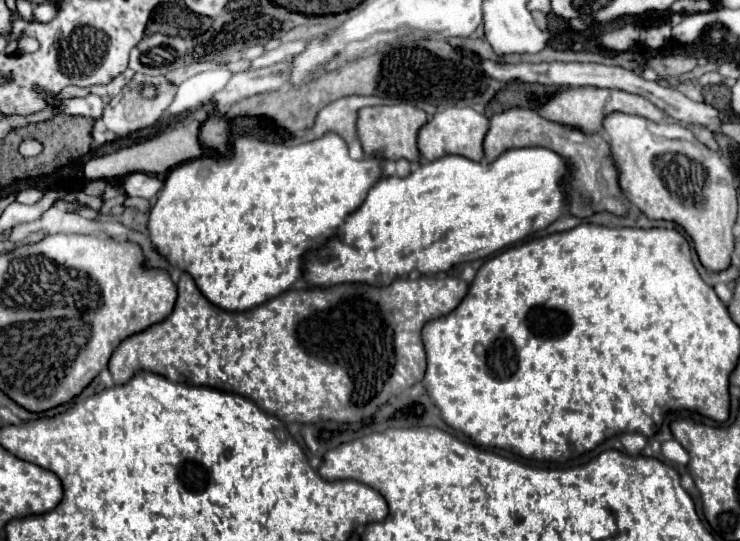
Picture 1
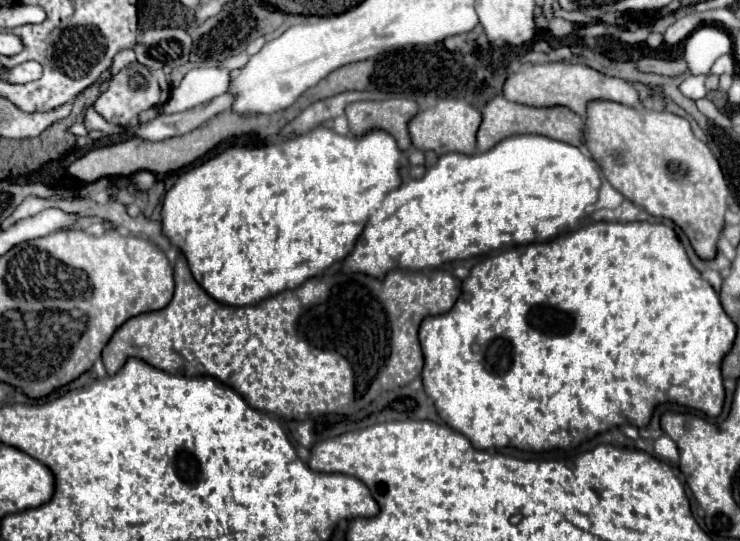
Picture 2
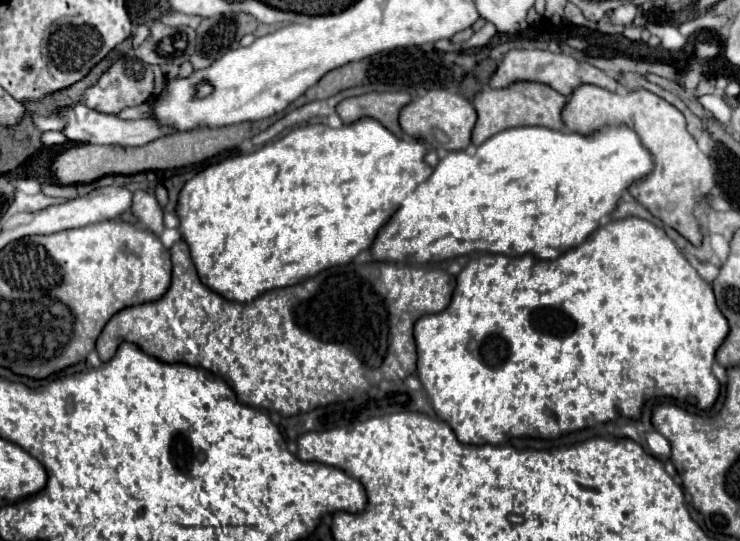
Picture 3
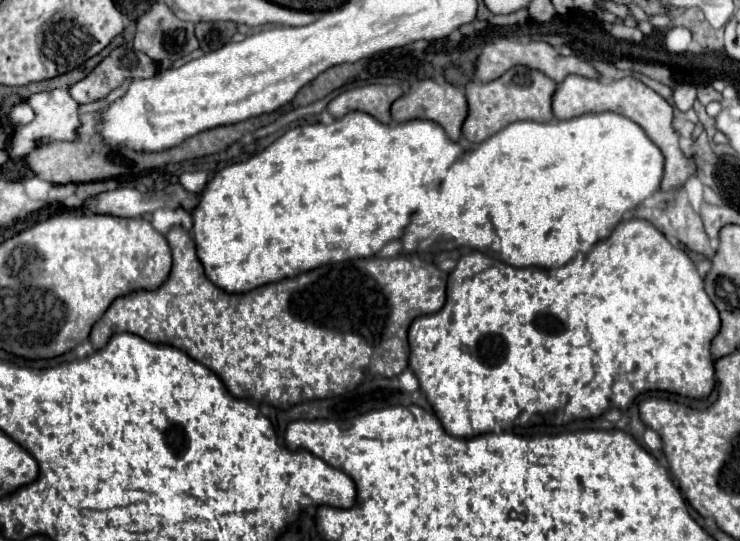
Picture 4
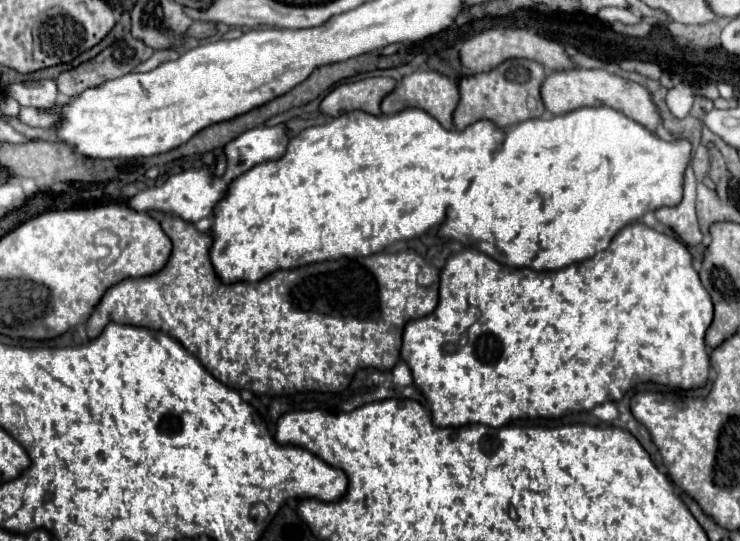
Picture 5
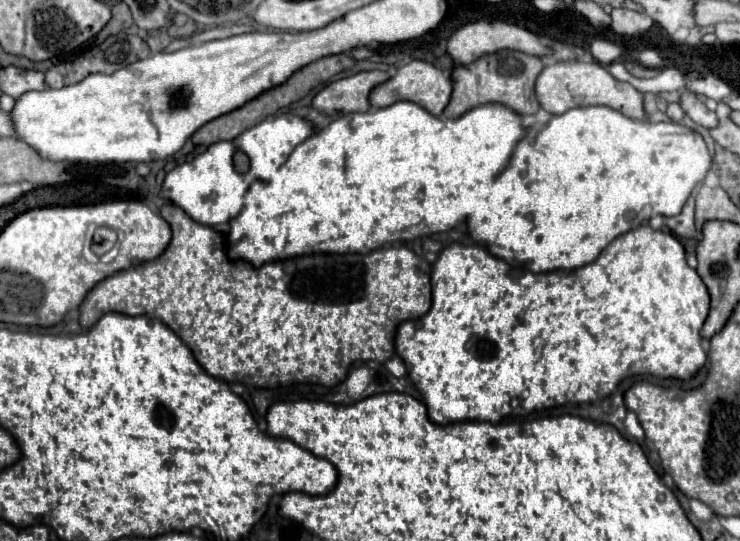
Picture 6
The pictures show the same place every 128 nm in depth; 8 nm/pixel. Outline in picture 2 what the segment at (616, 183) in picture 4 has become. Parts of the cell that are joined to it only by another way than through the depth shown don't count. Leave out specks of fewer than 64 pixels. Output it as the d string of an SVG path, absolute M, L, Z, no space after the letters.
M510 136L492 150L472 156L450 152L440 156L434 166L428 166L422 178L404 180L374 206L374 214L366 222L354 250L342 260L342 270L364 272L382 280L396 266L398 270L440 268L442 262L474 258L510 244L546 242L576 226L584 218L584 208L596 202L598 190L600 174L590 154L546 136Z

